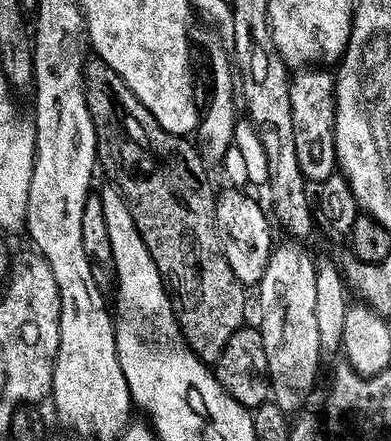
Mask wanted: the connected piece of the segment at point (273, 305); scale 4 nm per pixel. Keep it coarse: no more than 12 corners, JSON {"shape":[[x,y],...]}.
{"shape":[[294,240],[267,260],[258,327],[280,348],[280,393],[305,407],[324,345],[315,257]]}

